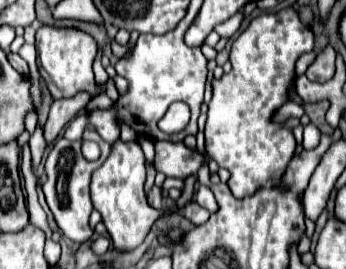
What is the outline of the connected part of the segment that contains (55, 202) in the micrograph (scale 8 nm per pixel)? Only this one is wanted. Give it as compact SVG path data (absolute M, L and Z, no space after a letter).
M85 131L83 133L83 139L91 139L95 143L99 143L101 147L101 157L95 161L95 163L89 163L85 161L85 157L81 155L81 143L79 141L67 141L65 137L59 137L47 157L47 163L45 163L45 171L47 171L47 181L43 183L43 193L47 197L47 203L49 203L49 209L53 211L55 215L55 221L59 225L59 229L75 243L87 243L93 235L93 229L89 227L89 215L93 211L93 205L91 205L91 197L89 197L89 181L91 181L91 175L97 167L103 165L103 161L107 159L109 155L109 143L105 143L99 133L95 131Z

